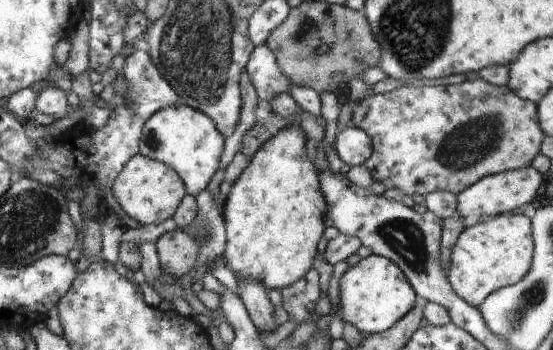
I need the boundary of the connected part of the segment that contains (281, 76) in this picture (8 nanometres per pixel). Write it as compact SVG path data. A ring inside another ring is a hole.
M268 45L255 46L254 54L247 62L250 80L262 100L276 98L282 93L289 94L291 80L280 70L275 54Z

